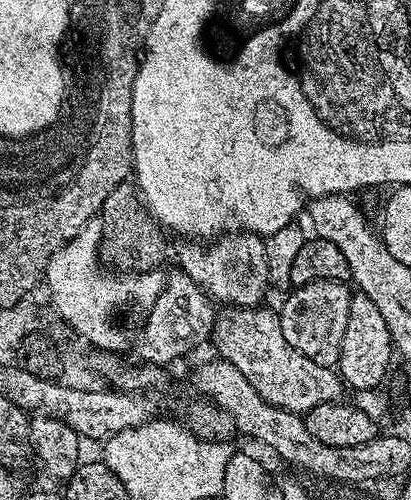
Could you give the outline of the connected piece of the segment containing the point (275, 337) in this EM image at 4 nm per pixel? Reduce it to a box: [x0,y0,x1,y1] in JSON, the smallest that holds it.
[212,305,344,413]

